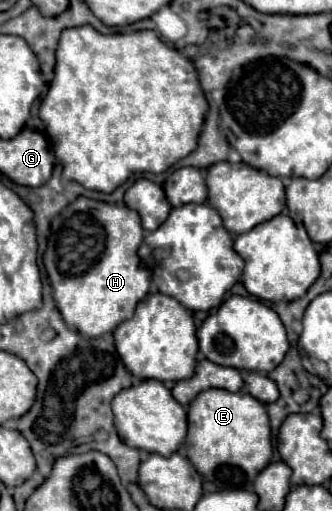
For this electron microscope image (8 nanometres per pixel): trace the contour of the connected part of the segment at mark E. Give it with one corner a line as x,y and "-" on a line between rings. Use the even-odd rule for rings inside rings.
202,391
188,409
188,437
184,449
196,471
216,487
250,491
256,475
272,459
272,431
264,403
244,391

